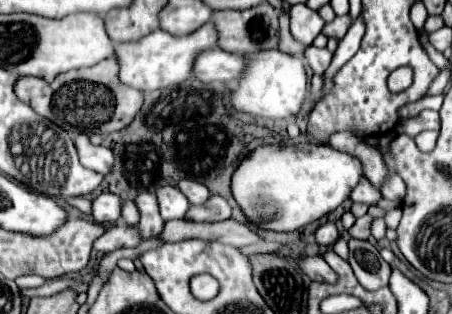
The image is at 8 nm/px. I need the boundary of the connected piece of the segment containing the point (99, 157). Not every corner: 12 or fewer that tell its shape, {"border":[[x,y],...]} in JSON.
{"border":[[85,134],[75,146],[83,166],[107,176],[115,156],[109,148],[93,146]]}

